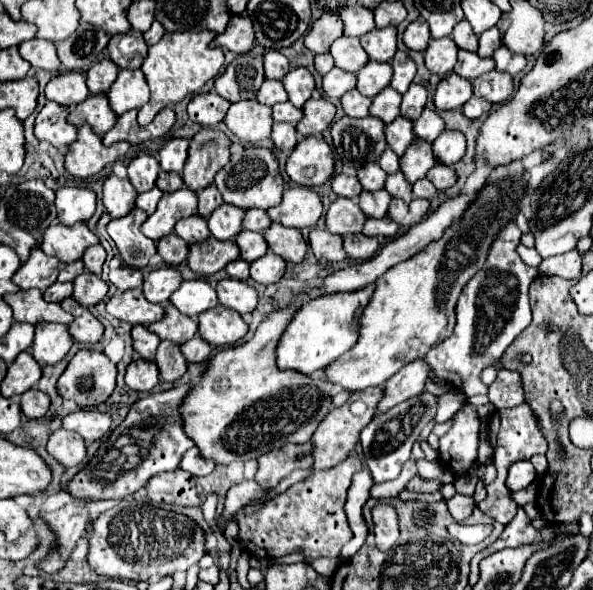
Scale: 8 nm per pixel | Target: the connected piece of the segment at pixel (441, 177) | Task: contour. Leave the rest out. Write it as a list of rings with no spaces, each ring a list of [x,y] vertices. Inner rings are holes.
[[[436,163],[428,173],[426,177],[434,183],[434,187],[438,191],[444,191],[444,189],[450,189],[454,183],[456,183],[456,173],[452,167],[448,165],[442,165],[442,163]]]

